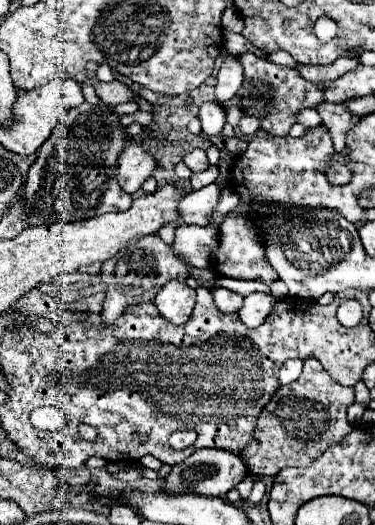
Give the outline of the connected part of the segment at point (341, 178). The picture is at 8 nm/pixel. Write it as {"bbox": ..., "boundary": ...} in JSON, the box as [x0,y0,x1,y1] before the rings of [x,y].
{"bbox":[326,161,352,186],"boundary":[[[337,161],[332,162],[328,168],[328,172],[326,172],[326,176],[328,176],[330,184],[340,186],[350,183],[352,179],[352,173],[347,165],[340,164]]]}

